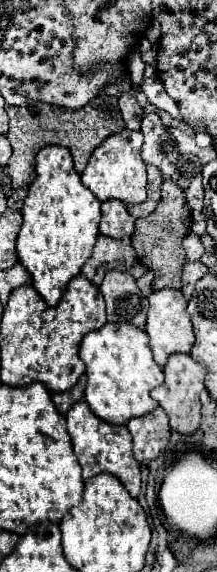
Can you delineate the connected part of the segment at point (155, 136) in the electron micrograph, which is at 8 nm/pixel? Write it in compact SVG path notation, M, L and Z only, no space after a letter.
M156 113L144 115L140 131L144 133L144 145L142 145L144 163L156 165L164 175L172 177L176 173L178 149L170 131L162 125Z

